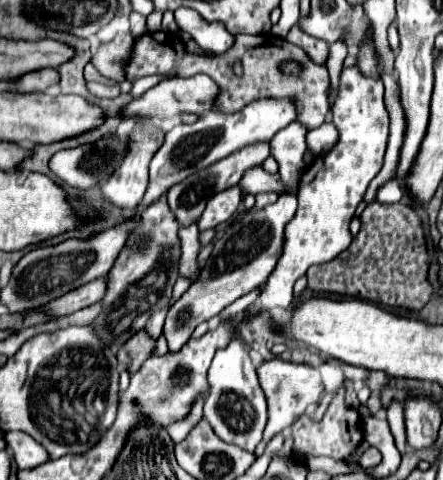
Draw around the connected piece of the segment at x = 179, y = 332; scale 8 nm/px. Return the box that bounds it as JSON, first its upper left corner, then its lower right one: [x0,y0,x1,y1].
[163,193,295,351]

